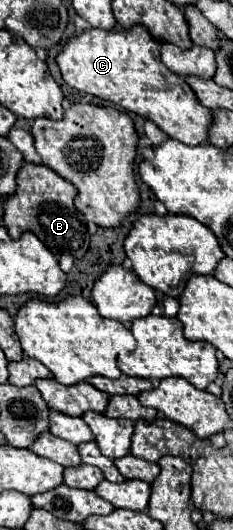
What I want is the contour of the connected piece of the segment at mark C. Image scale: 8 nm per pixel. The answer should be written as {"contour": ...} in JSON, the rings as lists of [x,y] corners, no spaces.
{"contour":[[[147,29],[85,31],[69,39],[63,53],[57,57],[57,65],[69,87],[137,113],[185,145],[195,147],[207,141],[213,121],[211,109],[203,107],[191,87],[163,65],[159,43],[151,39]]]}

